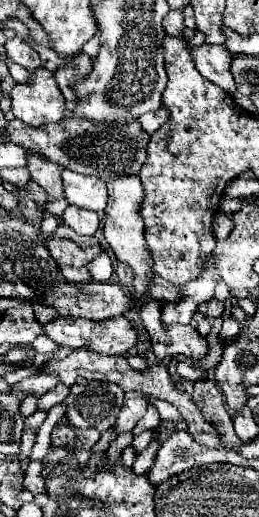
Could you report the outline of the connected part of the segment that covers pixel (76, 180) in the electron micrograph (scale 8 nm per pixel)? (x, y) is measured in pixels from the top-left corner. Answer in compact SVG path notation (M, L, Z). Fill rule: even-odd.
M63 169L63 189L65 189L65 199L71 205L85 207L91 211L103 211L107 205L105 181L97 177L79 175L69 169Z

